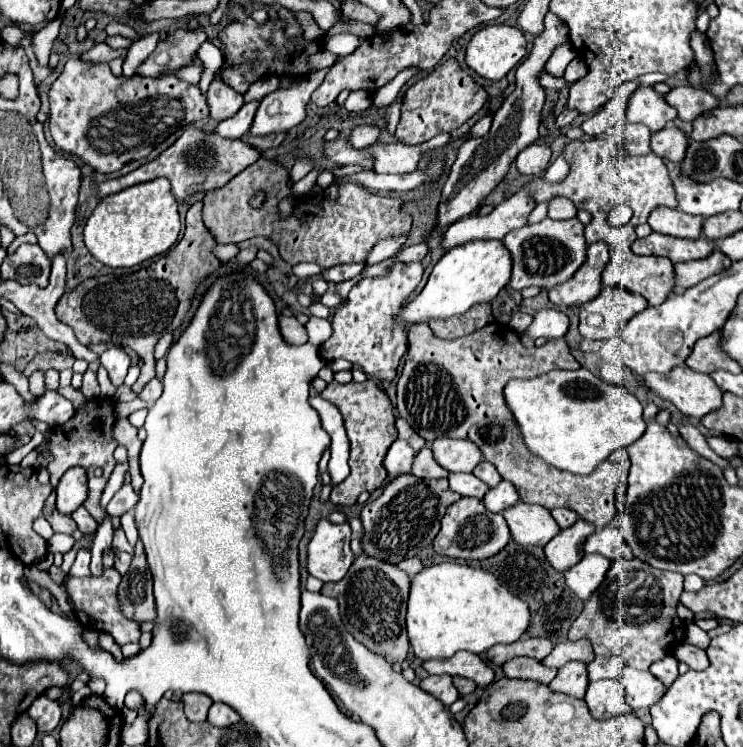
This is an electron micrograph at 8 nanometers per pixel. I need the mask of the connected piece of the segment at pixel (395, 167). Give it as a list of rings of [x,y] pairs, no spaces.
[[[439,134],[431,138],[425,144],[419,146],[407,146],[407,144],[385,144],[377,142],[367,148],[369,154],[373,154],[373,164],[377,172],[389,172],[389,174],[403,174],[417,168],[419,156],[425,150],[445,146],[451,140],[451,134]]]

